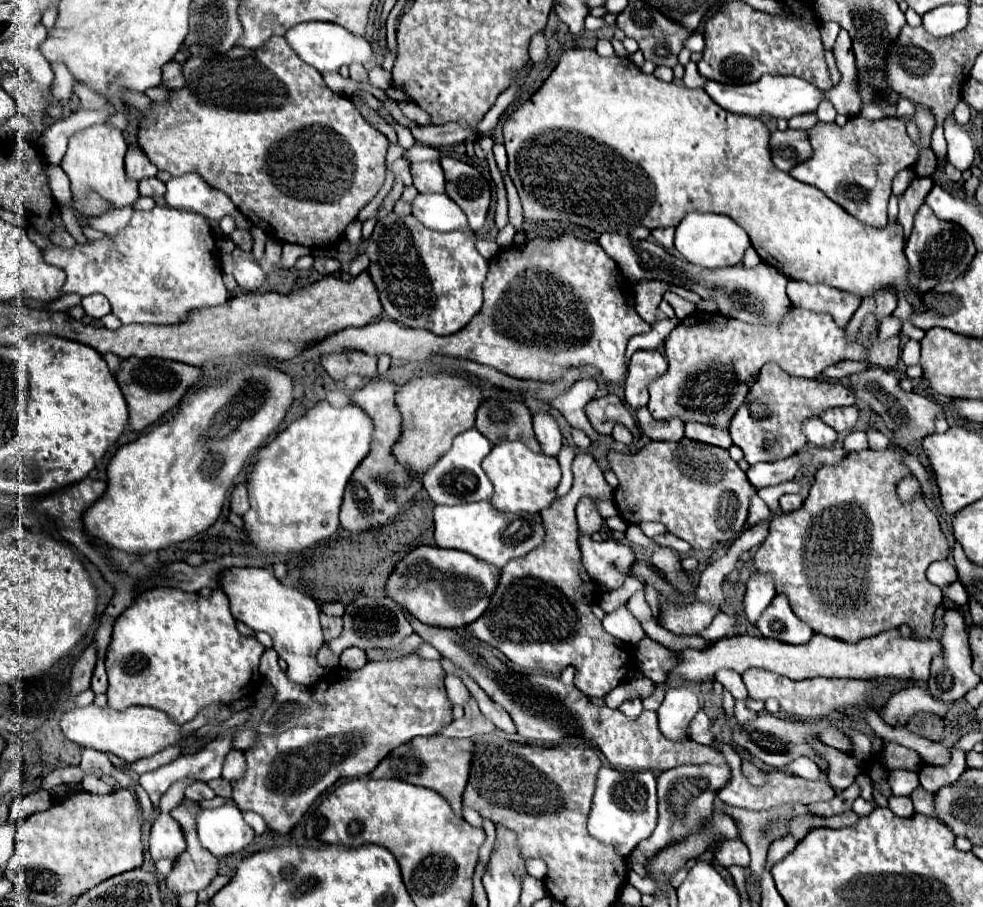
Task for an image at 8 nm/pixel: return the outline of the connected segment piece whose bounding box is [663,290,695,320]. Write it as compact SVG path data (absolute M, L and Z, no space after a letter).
M667 290L667 292L663 294L663 300L667 300L667 302L673 306L675 316L677 316L679 320L683 320L683 318L687 318L689 314L693 314L693 312L695 312L695 304L691 304L691 302L683 300L681 296L677 296L677 294L675 294L675 292L671 292L671 290Z

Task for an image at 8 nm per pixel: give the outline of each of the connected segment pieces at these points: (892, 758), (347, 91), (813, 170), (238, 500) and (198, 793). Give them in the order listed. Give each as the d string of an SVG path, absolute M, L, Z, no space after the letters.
M885 742L885 752L883 752L883 764L887 770L919 770L921 756L915 750L909 750L905 746L899 746L895 742Z
M339 72L325 74L325 76L323 76L323 80L325 80L325 84L327 84L333 92L343 94L343 96L353 96L353 92L355 92L355 90L362 89L370 92L379 100L381 100L381 98L387 98L385 91L374 88L369 84L357 84L357 82L351 80L351 78L343 78Z
M917 106L911 120L915 120L921 132L919 146L909 142L905 118L867 120L863 116L851 116L845 126L817 122L807 130L813 158L809 158L809 162L801 162L801 166L795 166L789 170L789 174L799 182L819 188L825 196L843 206L851 216L857 216L863 224L883 228L887 224L887 200L891 194L893 176L903 168L911 168L917 162L919 150L931 146L931 132L935 128L933 112Z
M237 484L231 492L231 512L243 516L247 510L249 510L249 502L247 502L247 490L245 490L245 484Z
M195 782L195 784L191 784L191 786L185 788L185 796L187 796L189 800L201 802L201 800L205 800L205 798L213 798L215 792L213 792L205 782Z

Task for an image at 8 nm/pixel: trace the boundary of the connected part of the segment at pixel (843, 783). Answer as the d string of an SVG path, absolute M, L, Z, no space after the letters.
M808 738L807 741L820 753L825 754L825 758L829 760L829 784L839 792L845 790L847 786L851 786L855 782L855 776L861 772L861 764L857 762L857 758L853 758L851 754L839 752L835 748L829 748L822 744L816 738Z

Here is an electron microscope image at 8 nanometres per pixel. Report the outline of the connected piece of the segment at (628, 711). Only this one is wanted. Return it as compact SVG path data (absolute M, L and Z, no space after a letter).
M627 700L627 702L623 702L621 706L619 706L619 710L627 716L627 718L639 718L639 714L641 714L641 710L643 710L643 704L641 704L641 700Z

